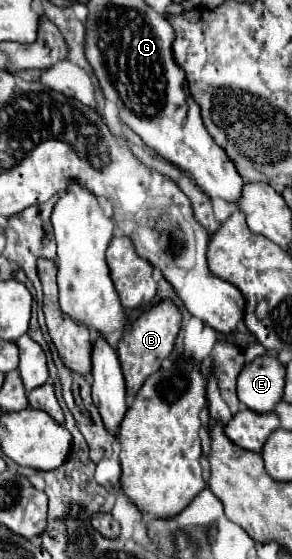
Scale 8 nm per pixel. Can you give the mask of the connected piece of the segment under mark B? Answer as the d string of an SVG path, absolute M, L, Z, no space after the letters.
M166 298L150 306L148 310L144 310L142 316L124 332L122 340L118 342L118 356L120 356L120 366L126 378L128 394L136 394L144 384L144 380L150 374L154 374L160 368L160 362L172 352L176 334L180 330L180 322L182 322L182 314L178 306Z

